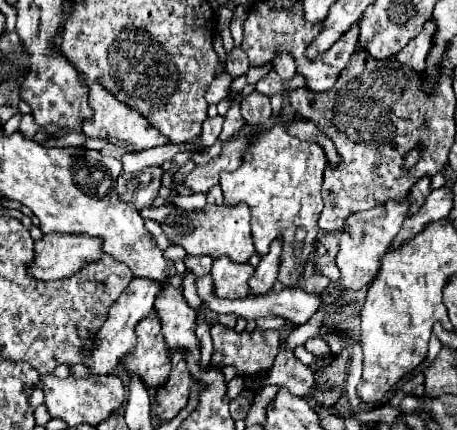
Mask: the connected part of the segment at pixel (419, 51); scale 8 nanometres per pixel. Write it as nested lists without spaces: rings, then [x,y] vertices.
[[[429,19],[429,21],[425,23],[423,31],[421,31],[411,43],[407,43],[407,45],[395,55],[395,59],[397,59],[399,63],[405,63],[405,65],[413,67],[415,71],[423,73],[425,67],[427,67],[427,63],[425,63],[425,61],[427,61],[427,55],[429,55],[431,45],[433,45],[433,35],[435,35],[435,21]]]

